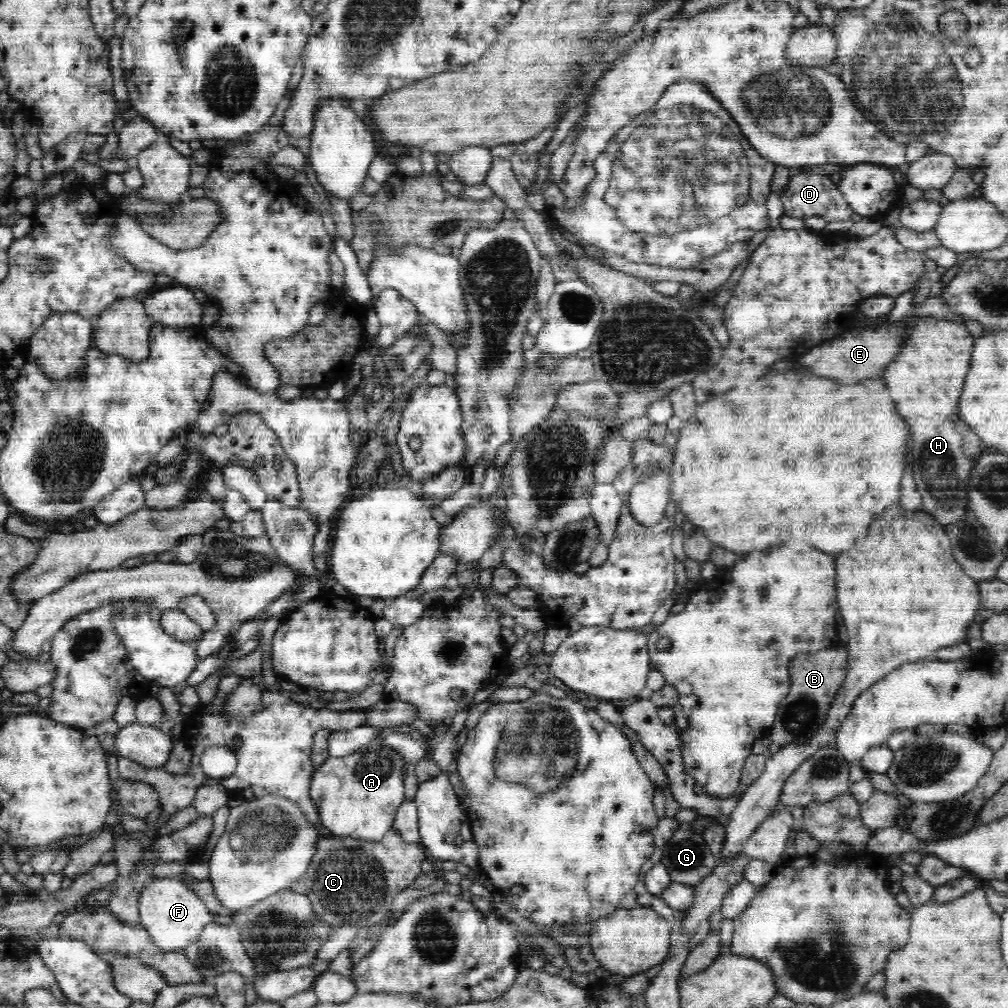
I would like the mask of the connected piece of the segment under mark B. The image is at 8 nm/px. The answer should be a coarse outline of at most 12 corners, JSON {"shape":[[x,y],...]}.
{"shape":[[841,645],[796,654],[767,736],[808,742],[848,672]]}

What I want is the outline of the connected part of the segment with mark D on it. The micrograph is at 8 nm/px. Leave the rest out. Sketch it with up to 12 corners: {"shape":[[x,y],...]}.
{"shape":[[798,170],[779,191],[784,214],[826,222],[854,209],[826,174]]}

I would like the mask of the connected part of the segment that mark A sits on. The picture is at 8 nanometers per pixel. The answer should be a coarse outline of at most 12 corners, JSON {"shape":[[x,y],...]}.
{"shape":[[386,744],[311,780],[325,834],[392,830],[407,764]]}

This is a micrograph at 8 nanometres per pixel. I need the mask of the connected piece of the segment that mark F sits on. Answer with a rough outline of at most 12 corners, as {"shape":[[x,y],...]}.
{"shape":[[149,880],[140,924],[166,952],[186,949],[213,922],[186,884]]}

